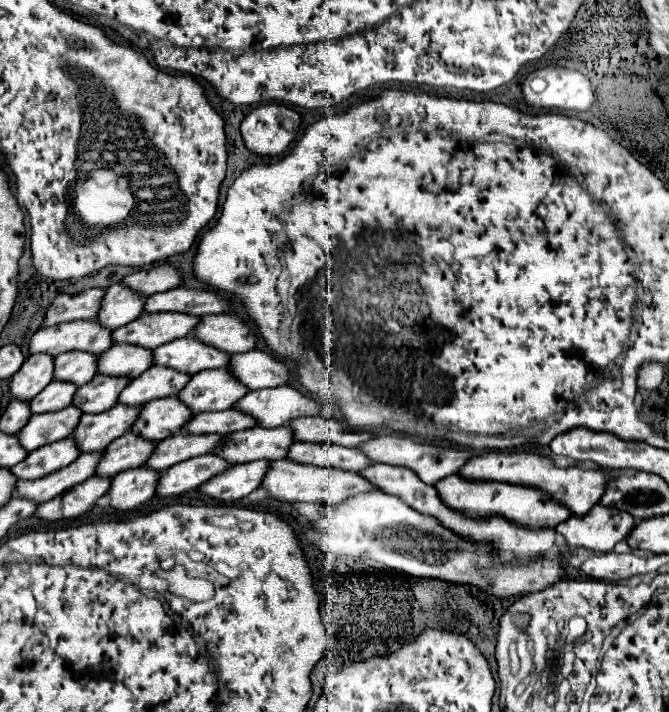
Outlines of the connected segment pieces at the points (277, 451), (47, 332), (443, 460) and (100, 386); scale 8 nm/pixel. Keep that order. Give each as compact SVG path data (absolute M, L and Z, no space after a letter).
M249 428L233 432L225 440L225 448L217 454L231 464L243 464L253 460L285 460L287 448L295 442L295 434L285 428Z
M77 320L67 324L57 324L55 328L41 328L33 334L29 350L47 352L57 356L69 350L85 350L91 354L101 354L111 348L111 330L103 328L97 320Z
M391 434L391 436L379 436L373 438L365 444L359 446L373 462L383 462L383 464L397 464L397 466L407 466L411 468L425 484L435 484L443 476L457 474L459 468L473 458L469 450L463 448L453 448L453 446L437 446L437 444L427 444L427 442L415 442L409 436L401 434Z
M95 376L89 384L77 390L73 404L87 414L99 414L113 408L119 400L121 390L129 380L115 380L115 376Z

